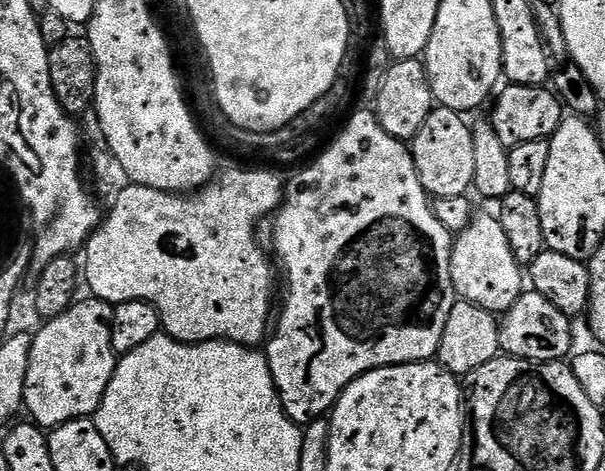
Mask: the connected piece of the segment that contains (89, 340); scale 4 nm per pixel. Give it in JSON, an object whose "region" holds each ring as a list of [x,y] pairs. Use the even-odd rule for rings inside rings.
{"region":[[[85,297],[85,300],[74,302],[72,306],[69,306],[65,312],[59,313],[53,319],[42,322],[41,328],[35,331],[33,335],[33,344],[30,349],[30,361],[27,364],[26,375],[26,389],[24,399],[24,410],[29,410],[28,418],[32,422],[36,423],[38,427],[42,429],[52,429],[63,425],[67,421],[75,421],[76,419],[88,419],[96,416],[99,405],[103,401],[103,397],[107,393],[107,385],[111,385],[111,377],[115,373],[117,368],[117,361],[119,356],[115,353],[115,349],[111,345],[111,317],[113,316],[113,307],[110,304],[104,303],[102,299],[95,299],[92,297]]]}

